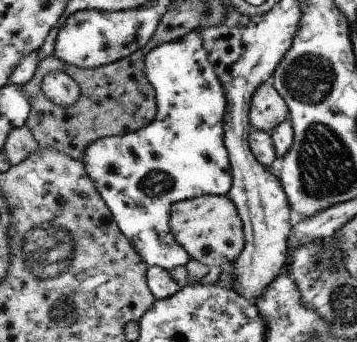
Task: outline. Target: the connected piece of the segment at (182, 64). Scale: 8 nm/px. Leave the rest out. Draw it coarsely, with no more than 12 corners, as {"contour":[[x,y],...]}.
{"contour":[[198,28],[145,59],[155,119],[80,162],[148,267],[172,206],[232,188]]}

